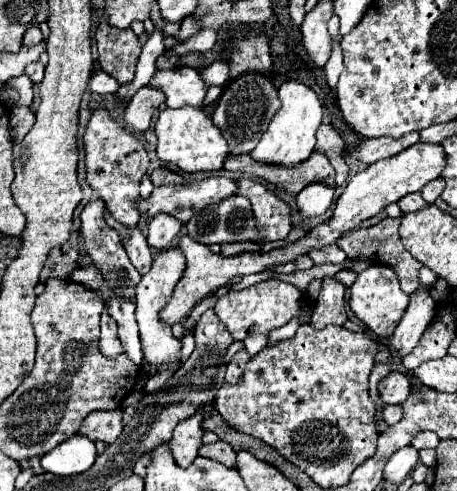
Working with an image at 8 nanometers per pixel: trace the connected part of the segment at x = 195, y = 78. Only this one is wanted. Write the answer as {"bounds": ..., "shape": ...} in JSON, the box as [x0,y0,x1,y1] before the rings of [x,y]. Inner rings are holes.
{"bounds":[149,67,207,107],"shape":[[[189,67],[155,71],[149,85],[165,93],[169,107],[203,107],[203,99],[207,95],[207,85],[203,83],[201,75]]]}

